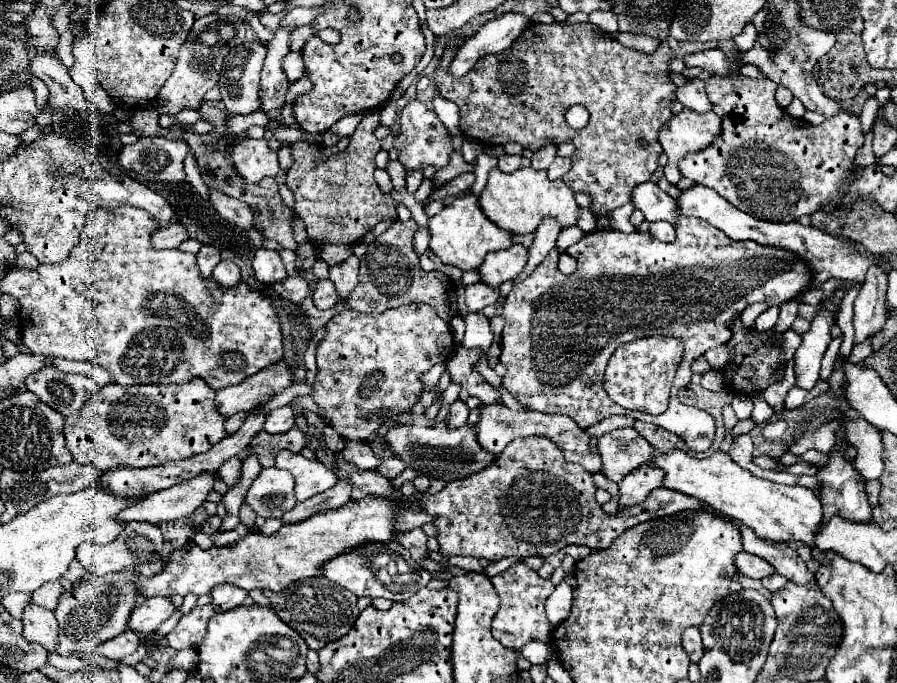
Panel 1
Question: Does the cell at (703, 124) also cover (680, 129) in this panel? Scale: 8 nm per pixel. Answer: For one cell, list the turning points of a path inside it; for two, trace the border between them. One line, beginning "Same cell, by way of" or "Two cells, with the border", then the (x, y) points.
Same cell, by way of (691, 129)

